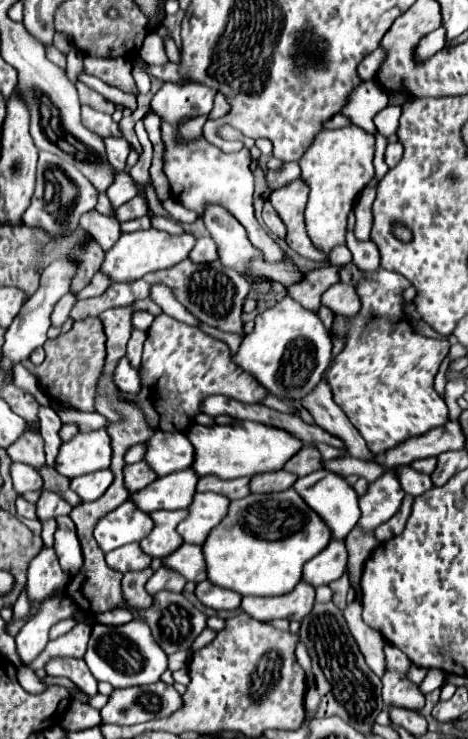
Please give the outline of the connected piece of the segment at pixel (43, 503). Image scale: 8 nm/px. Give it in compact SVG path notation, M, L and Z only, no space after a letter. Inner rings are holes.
M43 490L37 500L37 516L39 520L57 518L61 514L69 514L69 504L51 490Z

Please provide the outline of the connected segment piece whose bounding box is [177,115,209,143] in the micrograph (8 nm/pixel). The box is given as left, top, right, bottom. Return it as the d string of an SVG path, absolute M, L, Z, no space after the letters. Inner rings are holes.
M203 115L191 120L188 120L178 128L179 143L187 143L194 141L202 135L202 129L205 122L208 120L208 115Z

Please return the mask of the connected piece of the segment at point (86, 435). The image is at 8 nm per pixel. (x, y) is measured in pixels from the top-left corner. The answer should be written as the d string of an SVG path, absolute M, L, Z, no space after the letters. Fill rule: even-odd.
M105 428L79 432L73 440L61 446L57 456L57 472L67 478L75 478L103 470L109 468L111 454L111 438Z

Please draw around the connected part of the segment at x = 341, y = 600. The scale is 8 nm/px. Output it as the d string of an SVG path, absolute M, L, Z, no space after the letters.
M345 574L343 578L331 582L329 588L333 590L333 602L335 602L335 606L337 606L339 610L345 610L345 608L347 608L347 600L345 600L345 596L347 596L347 592L349 592L349 588L351 588L347 574Z

